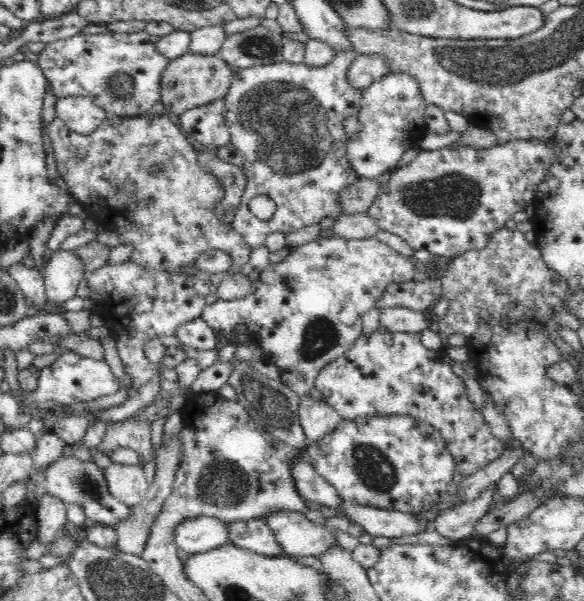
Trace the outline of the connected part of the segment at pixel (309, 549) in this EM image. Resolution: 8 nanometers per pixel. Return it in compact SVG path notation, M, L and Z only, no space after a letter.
M278 512L264 518L275 534L281 550L293 557L316 556L336 543L332 531L296 512Z

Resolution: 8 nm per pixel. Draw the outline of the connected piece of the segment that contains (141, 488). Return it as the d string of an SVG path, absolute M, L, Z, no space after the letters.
M112 463L104 470L104 475L110 494L125 505L136 506L145 498L149 485L142 464Z

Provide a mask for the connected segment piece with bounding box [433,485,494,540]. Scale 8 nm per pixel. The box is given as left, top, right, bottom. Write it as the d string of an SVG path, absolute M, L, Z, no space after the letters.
M494 485L482 492L480 499L468 502L450 510L445 510L433 520L433 526L438 534L452 540L468 539L473 532L474 525L488 514L494 506L492 497Z

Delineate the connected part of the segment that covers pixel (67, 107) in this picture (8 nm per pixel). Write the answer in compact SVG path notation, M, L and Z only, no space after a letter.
M82 95L59 96L55 108L56 117L63 120L69 129L83 135L94 132L108 116L104 108Z

